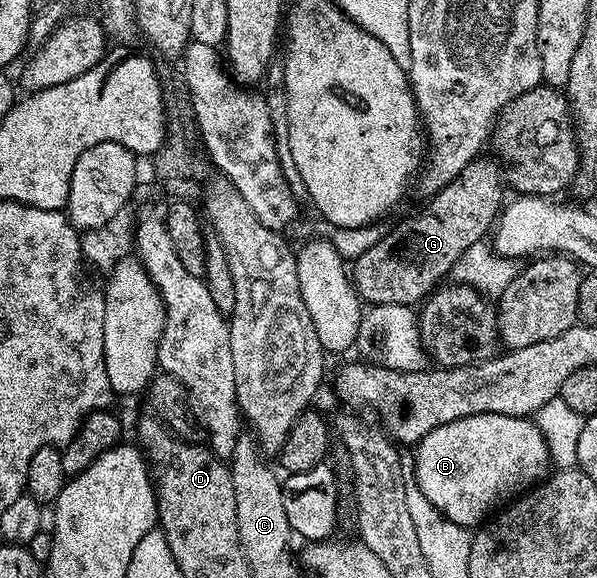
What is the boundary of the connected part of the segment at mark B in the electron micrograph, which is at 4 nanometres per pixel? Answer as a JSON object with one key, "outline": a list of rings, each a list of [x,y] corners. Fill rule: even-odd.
{"outline":[[[475,414],[459,418],[431,430],[415,445],[415,452],[419,490],[441,515],[466,530],[488,521],[502,505],[540,484],[551,472],[547,442],[536,423],[524,416]]]}

